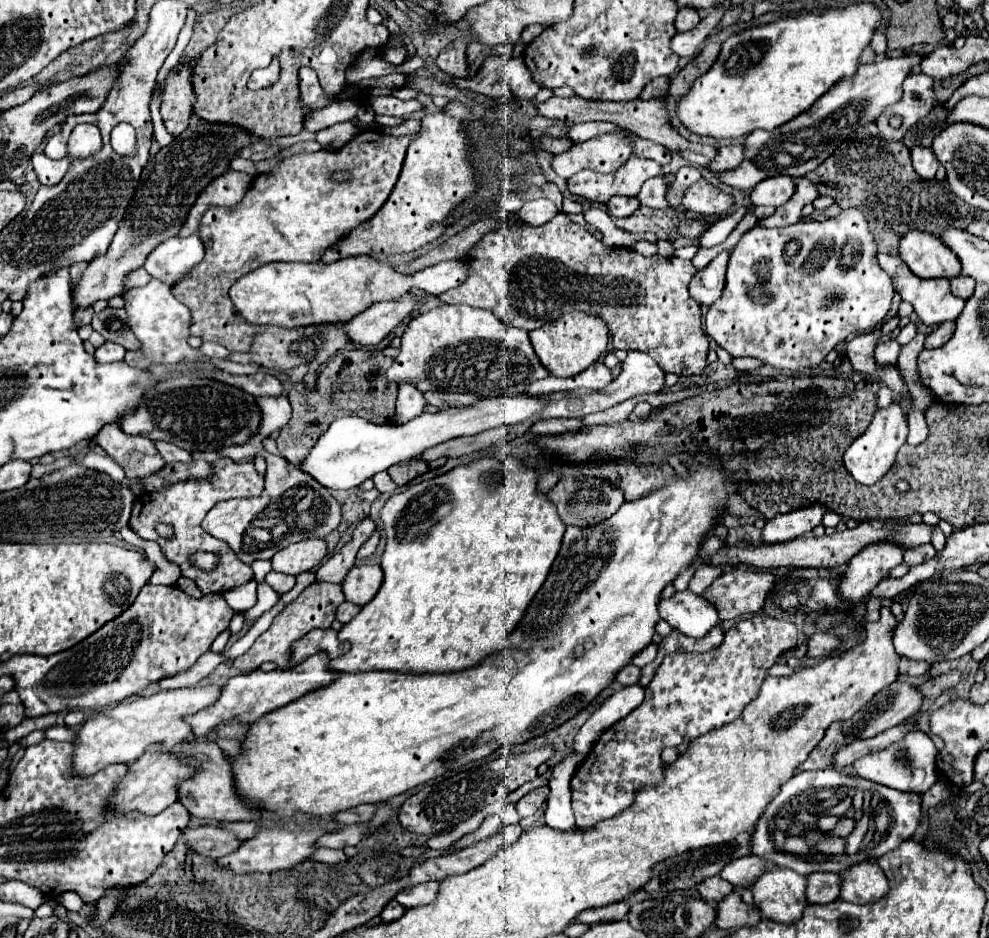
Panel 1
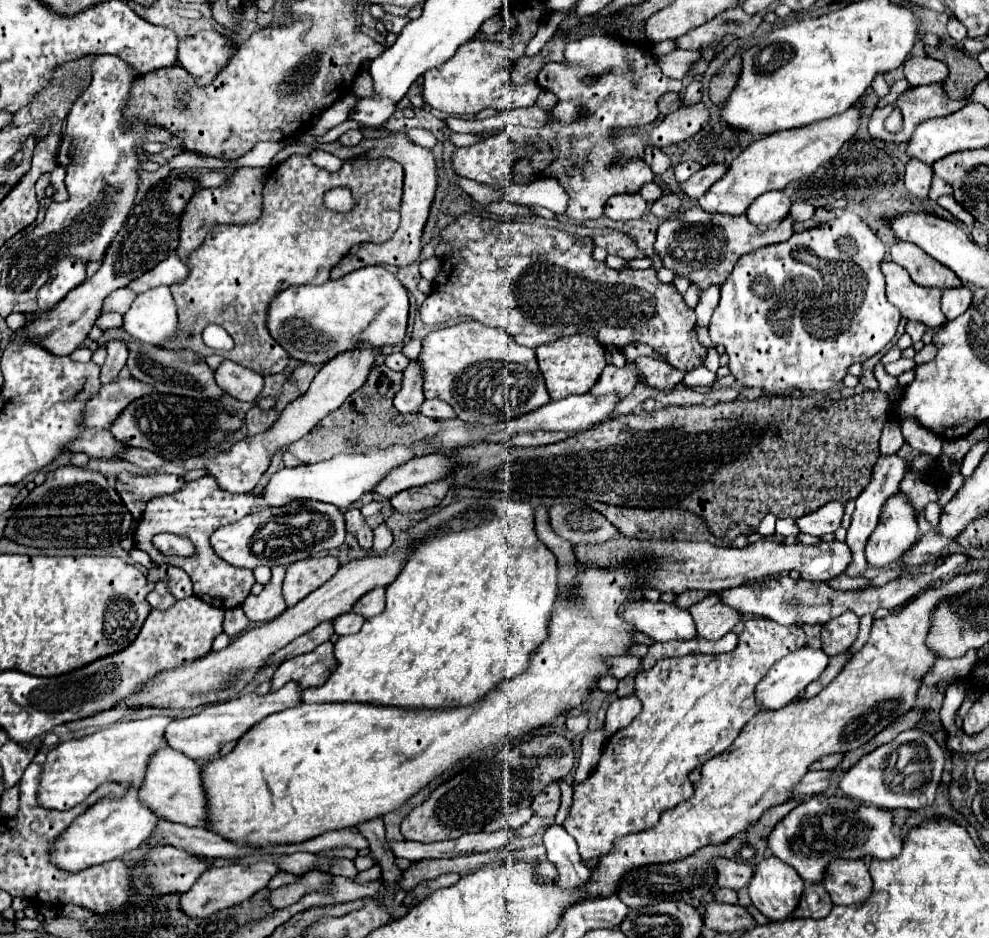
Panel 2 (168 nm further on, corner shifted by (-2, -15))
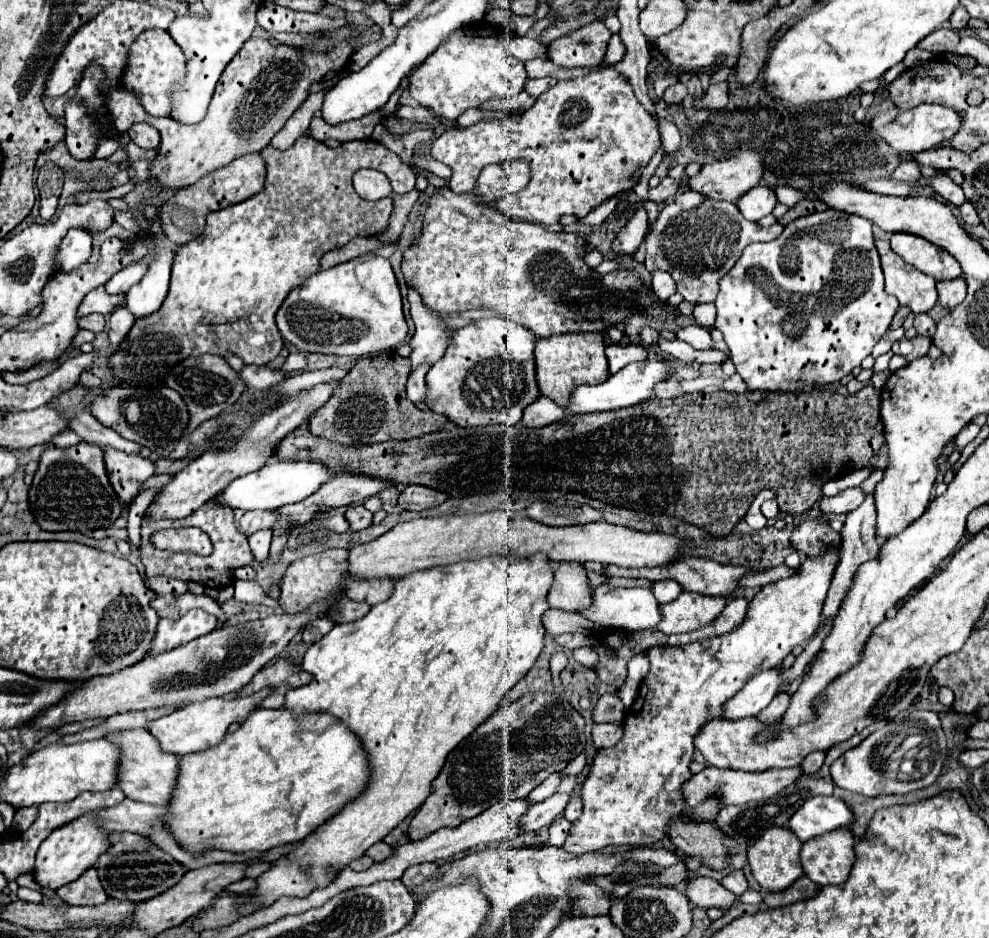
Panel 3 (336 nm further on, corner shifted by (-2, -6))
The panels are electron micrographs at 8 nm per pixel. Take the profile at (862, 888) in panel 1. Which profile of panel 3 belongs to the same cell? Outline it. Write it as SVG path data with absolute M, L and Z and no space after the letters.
M840 829L802 843L800 861L814 883L844 885L856 863L852 831Z

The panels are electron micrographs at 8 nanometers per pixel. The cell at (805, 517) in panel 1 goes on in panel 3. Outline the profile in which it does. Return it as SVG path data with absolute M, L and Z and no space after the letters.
M854 487L854 489L844 489L834 497L822 497L820 499L820 511L822 513L834 513L834 515L846 515L860 507L864 501L864 493Z

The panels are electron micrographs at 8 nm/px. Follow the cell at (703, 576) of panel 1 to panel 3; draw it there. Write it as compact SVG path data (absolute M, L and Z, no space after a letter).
M656 581L652 585L652 593L656 595L656 599L660 603L668 603L672 599L676 599L684 589L680 585L676 585L676 581Z

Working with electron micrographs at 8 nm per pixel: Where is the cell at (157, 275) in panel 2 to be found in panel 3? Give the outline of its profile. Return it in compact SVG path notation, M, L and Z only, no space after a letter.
M132 263L128 267L124 267L122 271L118 271L106 285L108 293L126 293L132 285L136 285L148 271L146 263Z

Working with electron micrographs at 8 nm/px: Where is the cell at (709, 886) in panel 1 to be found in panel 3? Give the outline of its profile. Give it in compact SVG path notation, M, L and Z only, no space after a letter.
M732 871L732 873L728 873L728 875L722 879L722 885L724 885L728 891L736 893L738 897L748 889L746 879L744 879L744 873L742 873L742 871Z

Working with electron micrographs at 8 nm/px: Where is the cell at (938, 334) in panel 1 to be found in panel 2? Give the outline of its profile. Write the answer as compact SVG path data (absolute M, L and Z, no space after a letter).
M926 344L926 346L914 356L914 362L916 362L916 364L924 364L924 362L930 362L934 356L936 356L936 346L934 346L934 344Z

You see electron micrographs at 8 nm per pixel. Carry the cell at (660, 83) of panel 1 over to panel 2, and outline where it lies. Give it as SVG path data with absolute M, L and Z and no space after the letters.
M670 92L670 94L664 94L660 100L658 100L658 108L660 108L660 114L662 116L668 116L670 112L678 110L680 108L680 96L676 92Z

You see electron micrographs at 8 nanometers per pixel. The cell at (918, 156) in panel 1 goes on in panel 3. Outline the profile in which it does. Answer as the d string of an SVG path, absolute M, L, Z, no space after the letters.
M904 159L896 167L896 171L892 173L892 179L906 181L906 183L916 183L920 179L920 165L914 159Z

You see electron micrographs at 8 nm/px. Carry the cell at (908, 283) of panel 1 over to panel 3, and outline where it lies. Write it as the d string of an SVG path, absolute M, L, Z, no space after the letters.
M876 241L880 259L882 259L882 271L886 277L886 291L894 295L900 305L906 305L912 309L914 315L928 313L938 303L936 293L936 279L928 277L914 267L908 267L892 249L888 241Z

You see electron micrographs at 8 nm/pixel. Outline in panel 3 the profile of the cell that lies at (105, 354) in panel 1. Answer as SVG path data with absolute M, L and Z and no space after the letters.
M118 307L108 321L108 335L110 335L110 347L118 349L120 343L124 341L124 337L128 335L128 331L132 329L136 317L126 309L126 307Z

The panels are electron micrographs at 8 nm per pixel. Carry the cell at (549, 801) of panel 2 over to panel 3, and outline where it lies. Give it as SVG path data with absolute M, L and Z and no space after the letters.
M582 753L582 755L578 755L564 771L562 771L562 775L578 775L578 773L582 773L584 771L584 767L586 767L586 755Z

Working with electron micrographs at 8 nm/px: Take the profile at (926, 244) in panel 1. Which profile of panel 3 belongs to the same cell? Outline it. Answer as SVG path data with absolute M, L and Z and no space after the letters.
M896 233L890 239L892 251L898 253L908 265L916 267L918 271L940 279L956 279L962 275L960 263L948 255L946 251L940 251L936 245L928 243L926 239L920 239L916 235L904 235Z

